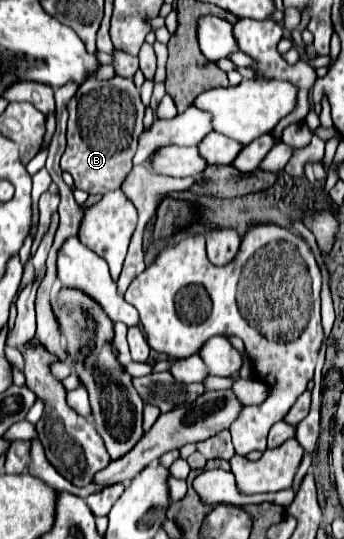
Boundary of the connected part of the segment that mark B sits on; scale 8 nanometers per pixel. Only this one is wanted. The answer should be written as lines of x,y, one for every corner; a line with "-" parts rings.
113,77
111,81
87,79
75,97
69,101
67,149
60,160
63,171
71,173
75,187
89,195
105,195
121,187
131,171
131,159
137,149
139,133
143,131
145,107
133,79

